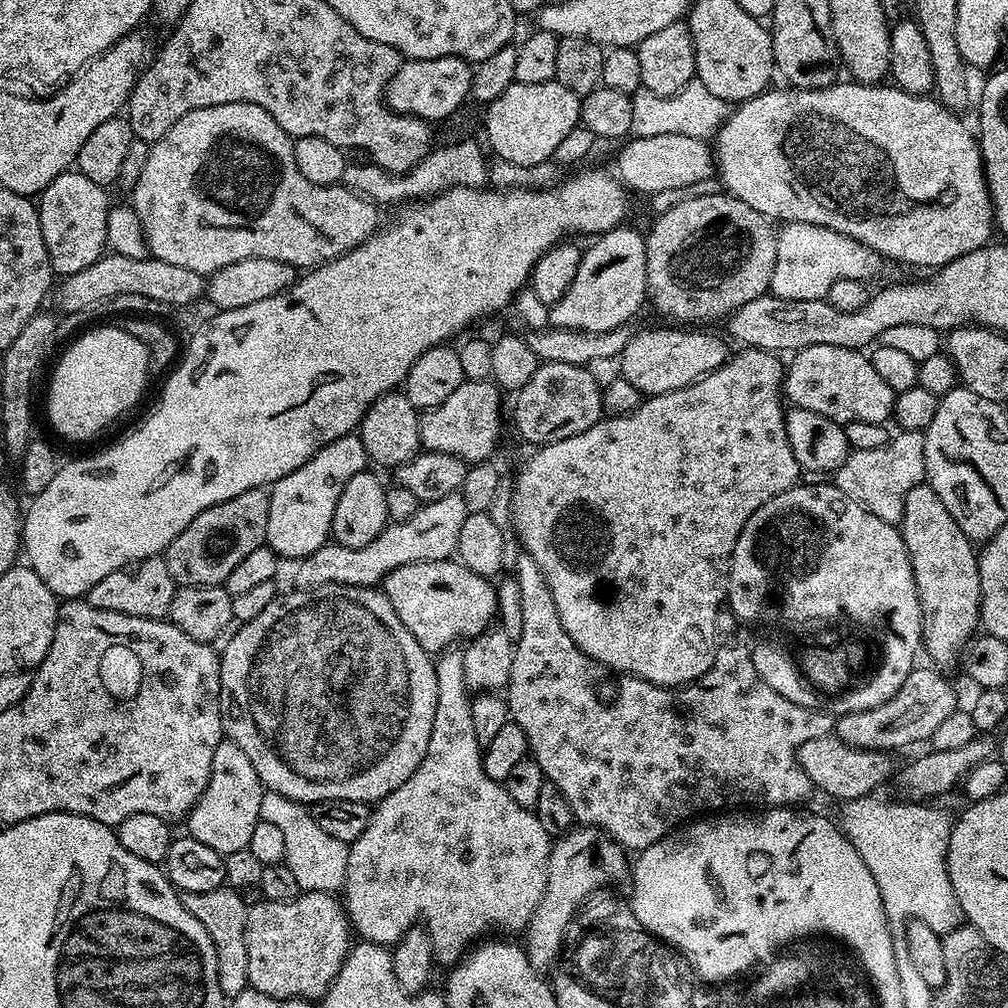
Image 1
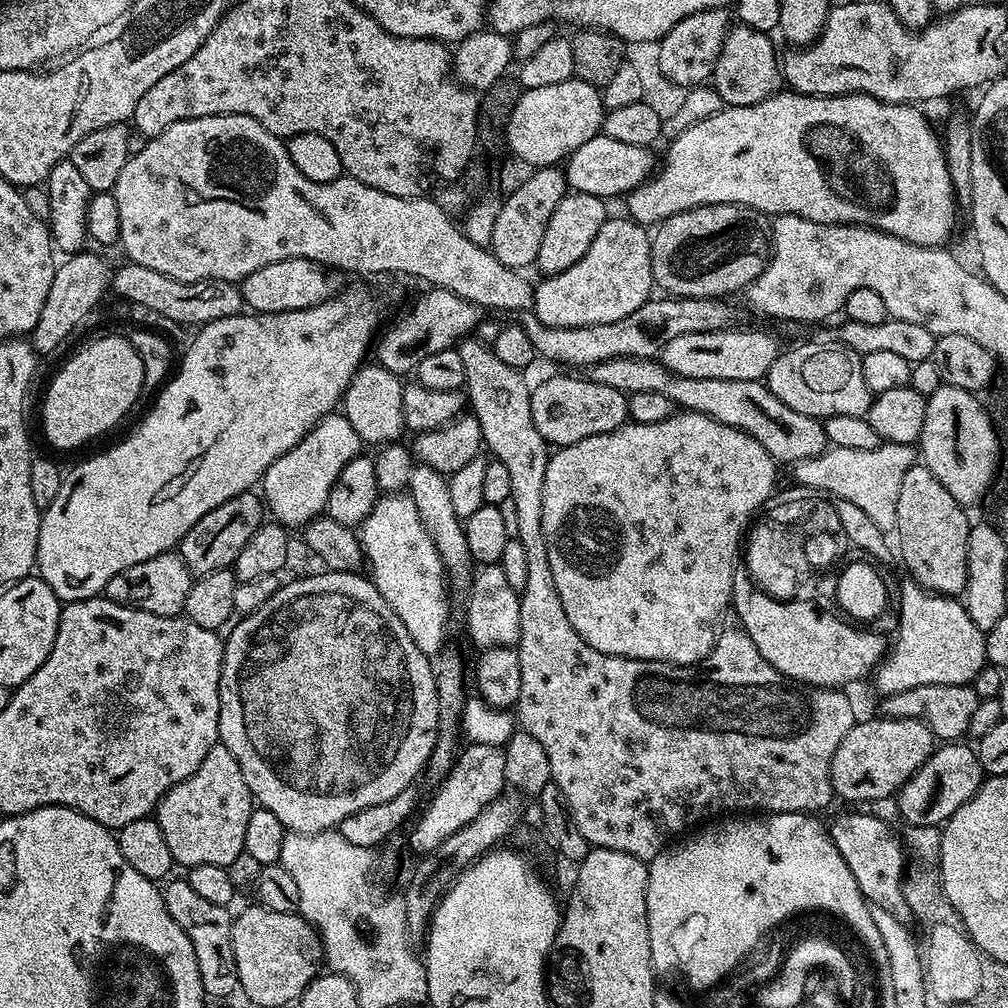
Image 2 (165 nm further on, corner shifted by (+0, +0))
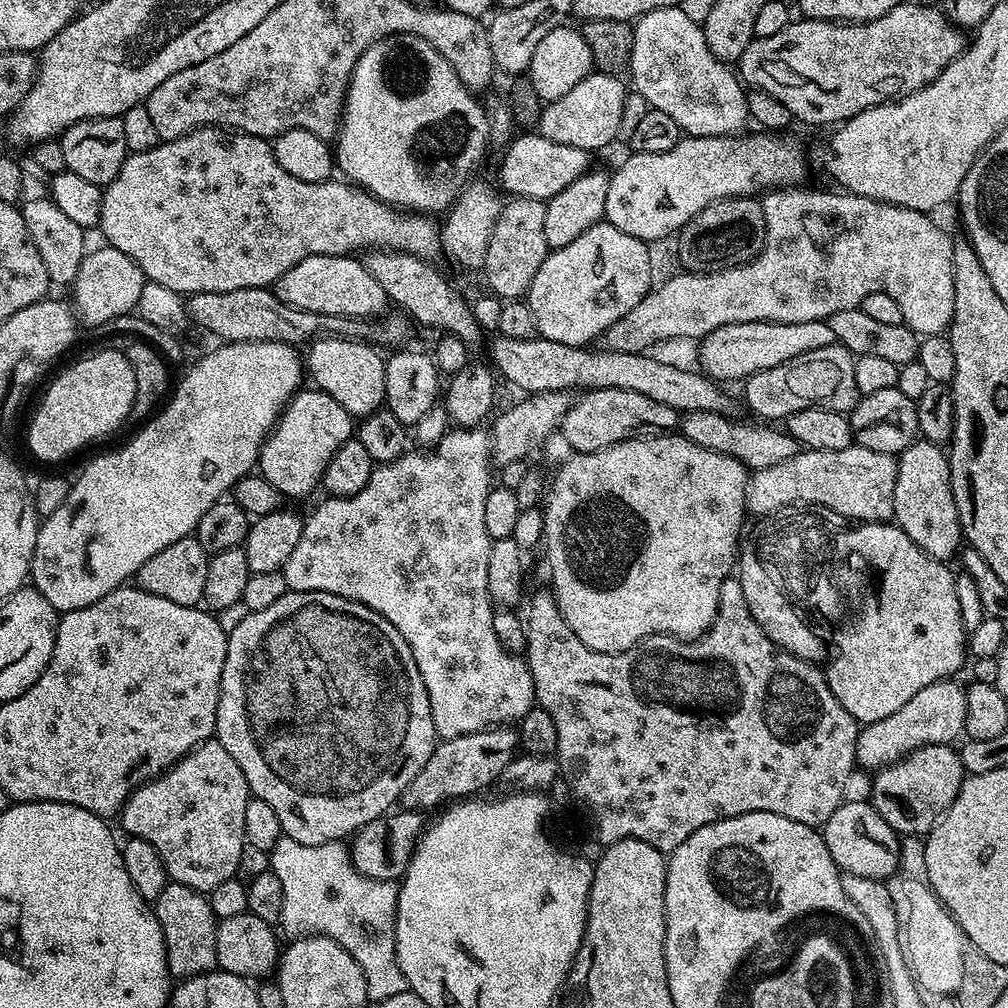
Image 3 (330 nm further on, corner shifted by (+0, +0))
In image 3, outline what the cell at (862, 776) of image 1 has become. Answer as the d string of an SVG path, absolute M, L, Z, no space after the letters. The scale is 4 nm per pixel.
M952 678L934 682L930 686L918 690L918 694L914 694L914 698L910 698L910 702L906 702L906 706L894 710L894 714L890 714L890 718L882 718L873 724L863 725L856 739L857 765L861 769L864 767L872 768L871 770L889 768L890 765L897 764L897 762L903 760L904 757L922 746L952 744L953 742L959 741L965 735L964 718L966 716L966 706L964 698L965 689L963 687L959 688L955 684L956 682Z

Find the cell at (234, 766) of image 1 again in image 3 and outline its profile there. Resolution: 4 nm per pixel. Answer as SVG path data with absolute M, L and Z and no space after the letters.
M213 738L187 752L162 775L133 787L131 796L118 813L118 821L128 836L142 838L158 850L171 883L190 886L195 892L207 894L214 886L222 886L222 882L233 879L238 873L238 858L242 858L246 843L244 831L249 799L246 774L242 774L238 762L230 758L226 746Z

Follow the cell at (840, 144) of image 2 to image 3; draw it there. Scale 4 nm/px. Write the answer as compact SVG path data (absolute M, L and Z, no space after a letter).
M756 130L753 136L685 135L662 154L632 152L609 175L604 220L645 242L675 237L713 200L763 194L805 183L804 152L784 134Z

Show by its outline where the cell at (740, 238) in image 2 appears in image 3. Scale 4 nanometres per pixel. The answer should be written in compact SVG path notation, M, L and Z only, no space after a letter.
M733 196L731 200L713 200L675 237L676 256L685 272L721 272L739 264L748 264L762 250L766 238L764 205L751 196Z

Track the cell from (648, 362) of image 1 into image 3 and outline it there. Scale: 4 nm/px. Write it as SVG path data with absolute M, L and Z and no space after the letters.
M827 320L810 322L742 322L727 324L699 341L699 371L717 382L737 380L743 382L755 372L770 370L806 354L810 350L822 350L822 346L835 344L834 330Z

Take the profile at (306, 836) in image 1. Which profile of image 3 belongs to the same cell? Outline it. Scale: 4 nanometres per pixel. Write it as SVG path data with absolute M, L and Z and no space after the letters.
M281 835L270 853L270 870L278 874L282 882L282 914L279 927L289 932L289 937L325 936L338 942L358 966L366 978L369 1001L379 1002L394 998L394 994L409 991L406 974L398 966L396 957L396 907L398 906L399 887L391 880L375 880L362 874L354 866L352 854L347 843L335 840L318 846L306 846Z

